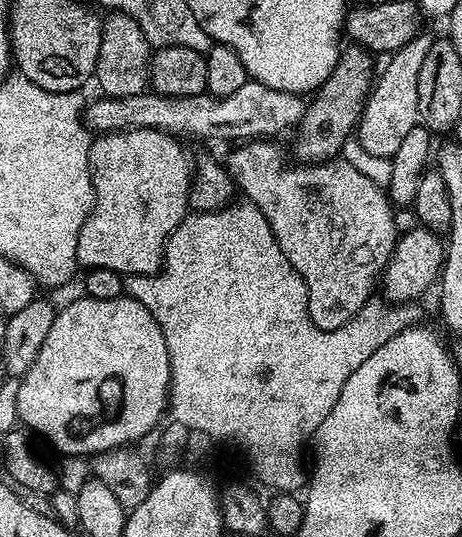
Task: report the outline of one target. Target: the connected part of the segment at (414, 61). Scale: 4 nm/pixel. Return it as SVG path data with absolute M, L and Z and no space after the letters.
M420 33L413 37L413 41L409 41L409 45L405 45L401 49L390 52L387 64L382 64L381 70L378 72L377 78L374 80L371 93L367 97L367 102L363 104L363 109L357 124L357 138L369 153L373 153L373 157L385 157L390 159L393 153L397 153L401 141L409 133L409 129L420 126L419 110L417 109L417 77L421 77L421 65L425 62L425 56L429 54L430 47L435 43L436 36Z

